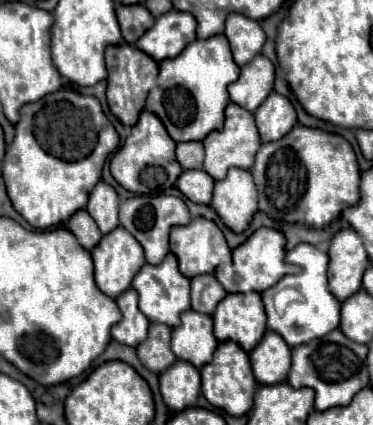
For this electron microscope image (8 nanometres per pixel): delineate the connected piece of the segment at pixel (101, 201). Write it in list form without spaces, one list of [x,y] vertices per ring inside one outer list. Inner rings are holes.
[[[99,181],[89,197],[87,211],[95,219],[95,223],[99,225],[99,231],[103,235],[113,231],[113,227],[119,225],[119,219],[117,219],[119,197],[117,197],[115,189],[111,185],[107,185],[105,181]]]

